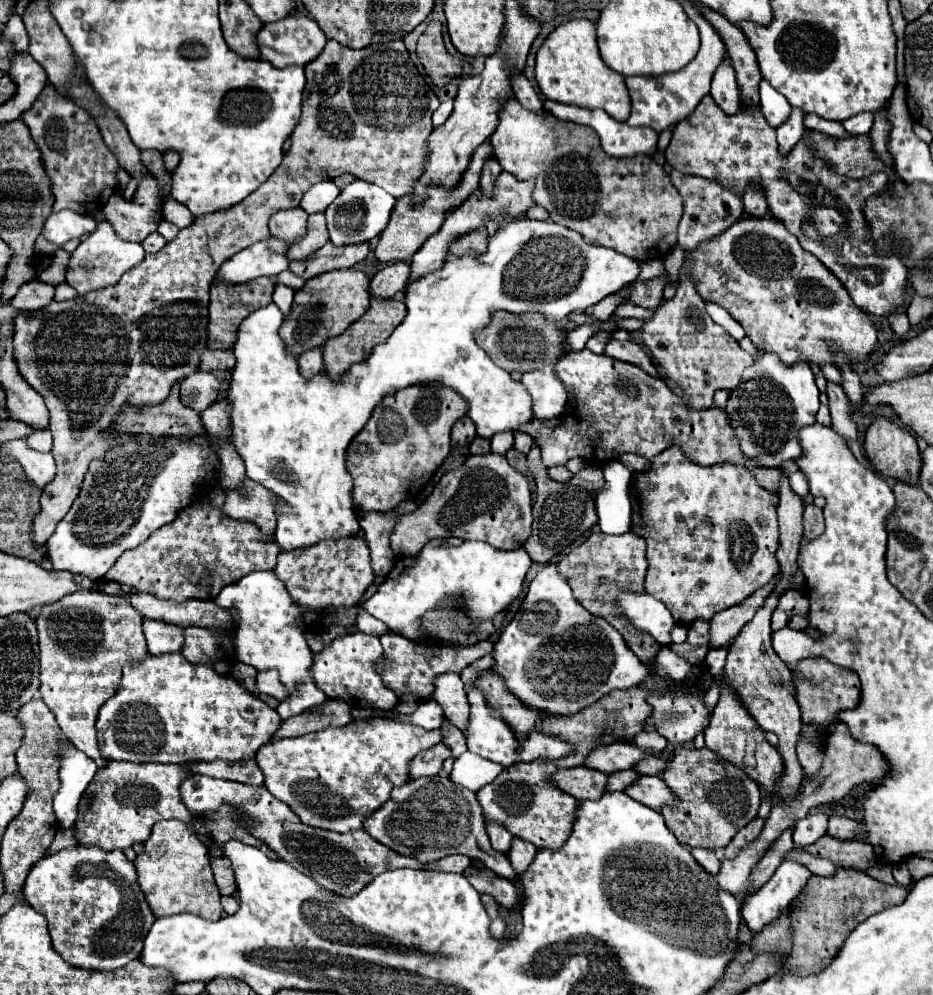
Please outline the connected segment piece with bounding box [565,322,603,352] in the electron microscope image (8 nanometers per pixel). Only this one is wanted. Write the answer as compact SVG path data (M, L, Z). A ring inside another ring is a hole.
M597 322L597 324L593 324L593 326L579 326L579 328L571 330L569 336L567 336L567 348L565 348L565 352L583 350L585 344L587 344L587 340L589 340L589 336L593 336L593 332L597 332L601 324L603 324L603 322Z

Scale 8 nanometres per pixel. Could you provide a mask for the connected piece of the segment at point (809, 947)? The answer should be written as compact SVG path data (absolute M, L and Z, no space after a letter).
M841 868L831 878L811 876L801 896L797 896L789 908L789 920L793 930L793 948L785 956L783 968L795 972L799 976L819 974L833 956L839 954L845 938L857 928L857 924L865 922L869 916L887 910L889 906L897 906L907 898L907 888L889 886L873 880L865 872Z

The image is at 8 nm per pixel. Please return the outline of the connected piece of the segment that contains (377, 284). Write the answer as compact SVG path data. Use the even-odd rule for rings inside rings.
M397 262L397 264L389 264L385 268L381 268L369 284L369 292L375 298L395 298L397 292L405 290L409 282L409 264L407 262Z

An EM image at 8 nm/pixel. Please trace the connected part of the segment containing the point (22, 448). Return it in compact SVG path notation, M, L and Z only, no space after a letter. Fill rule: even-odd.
M11 440L3 444L3 454L17 458L17 462L23 466L29 482L37 484L39 488L45 488L55 478L55 460L51 454L41 454L31 448L27 448L25 440Z

